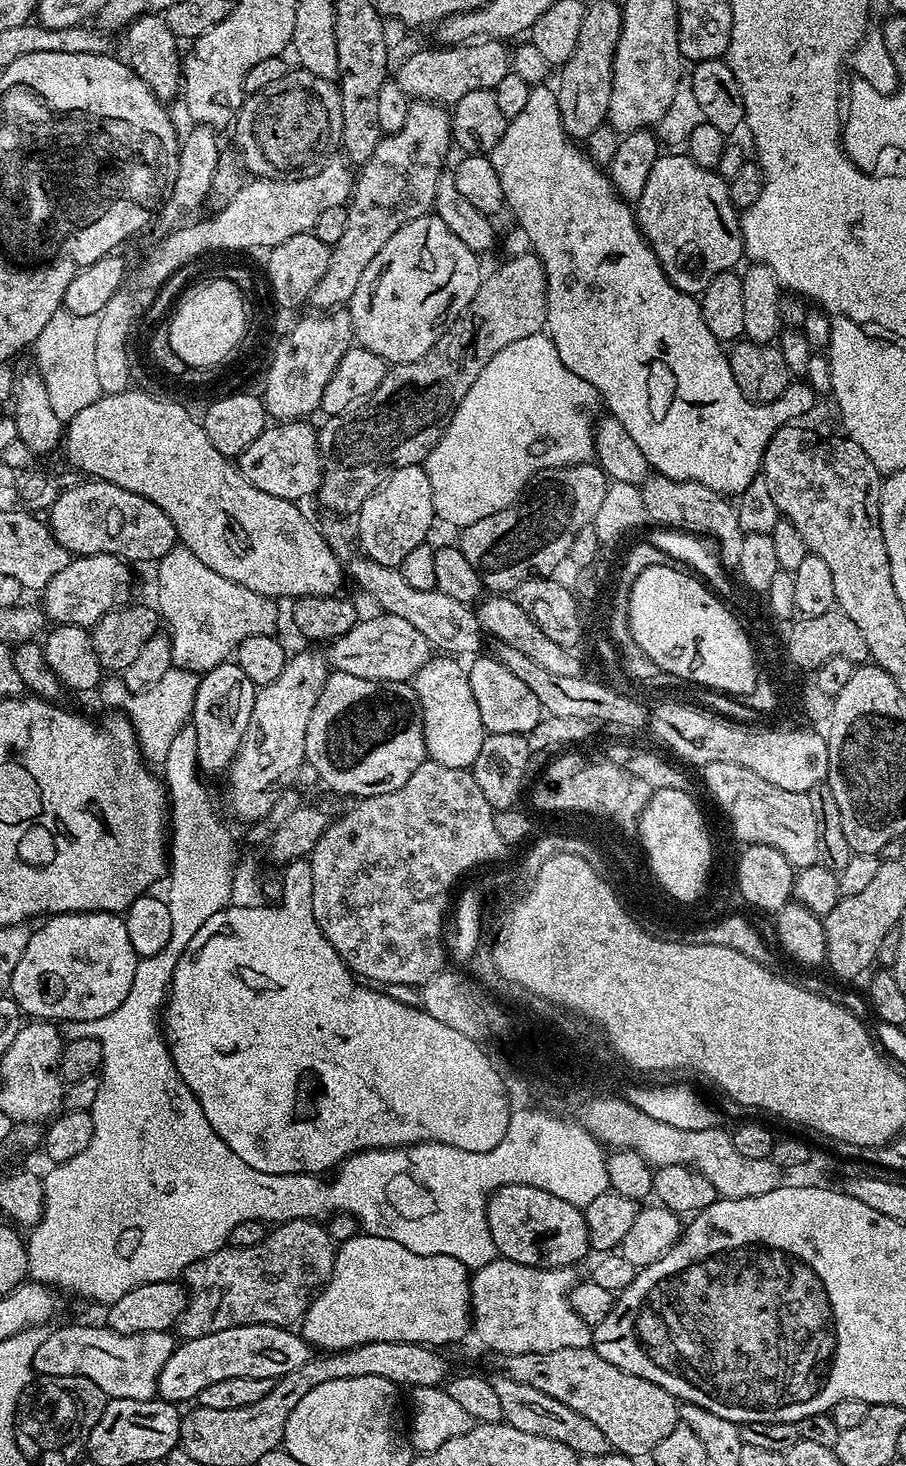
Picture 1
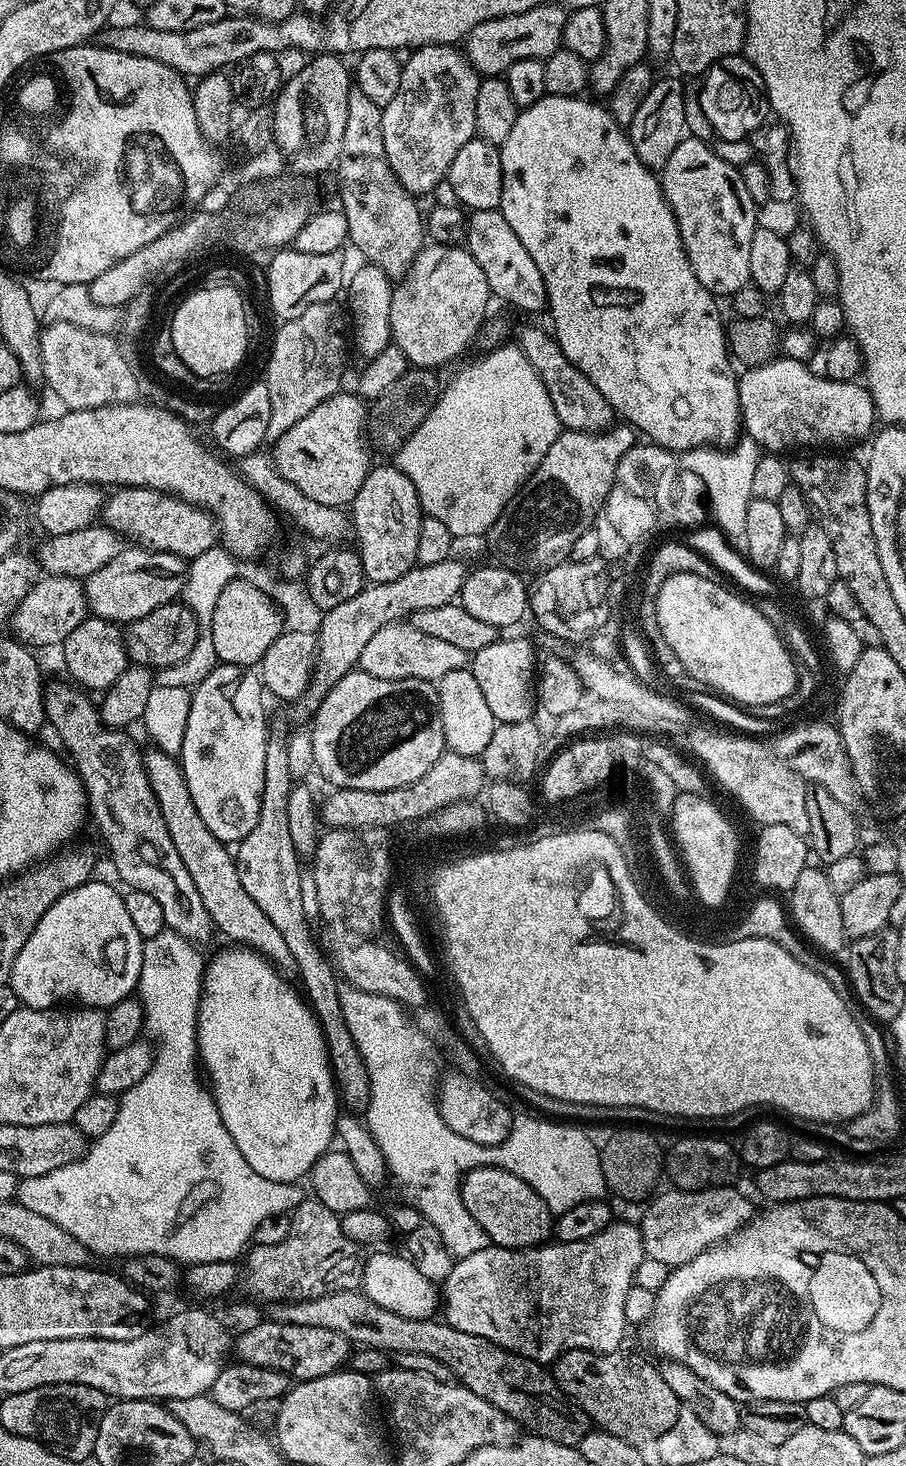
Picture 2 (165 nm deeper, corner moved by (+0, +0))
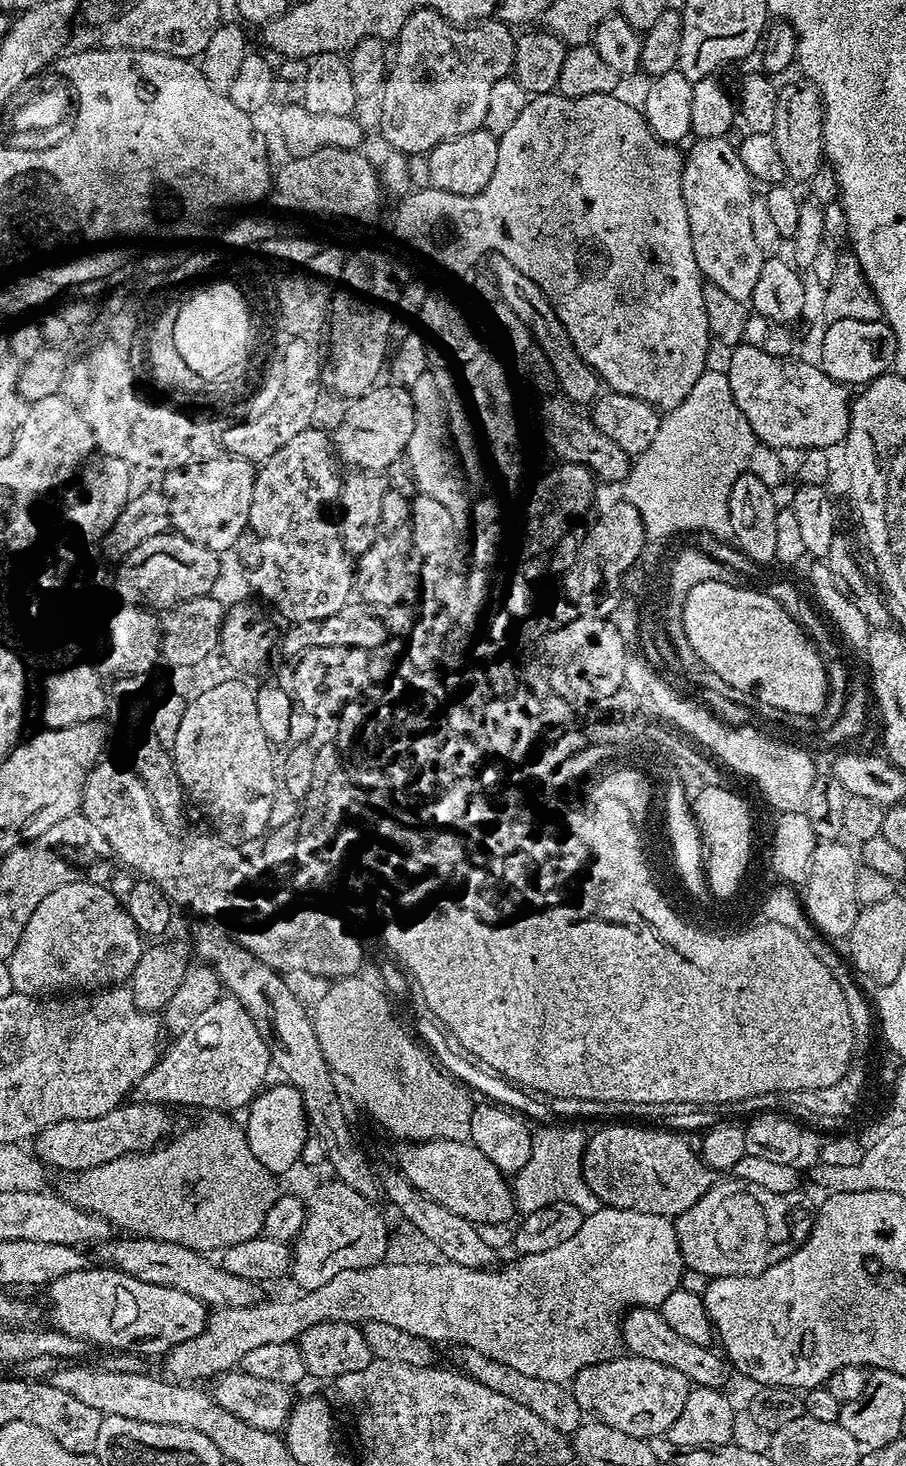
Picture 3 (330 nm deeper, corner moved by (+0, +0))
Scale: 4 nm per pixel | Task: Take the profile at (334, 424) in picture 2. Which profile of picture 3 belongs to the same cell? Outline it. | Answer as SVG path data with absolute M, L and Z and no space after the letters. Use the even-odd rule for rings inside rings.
M384 382L375 388L371 388L366 395L359 400L353 400L347 405L344 417L336 429L331 429L330 439L341 465L349 464L347 467L361 472L383 473L384 468L391 466L395 460L399 461L404 455L406 446L410 442L410 434L414 434L414 406L412 405L412 394L407 388L400 388L397 384Z

